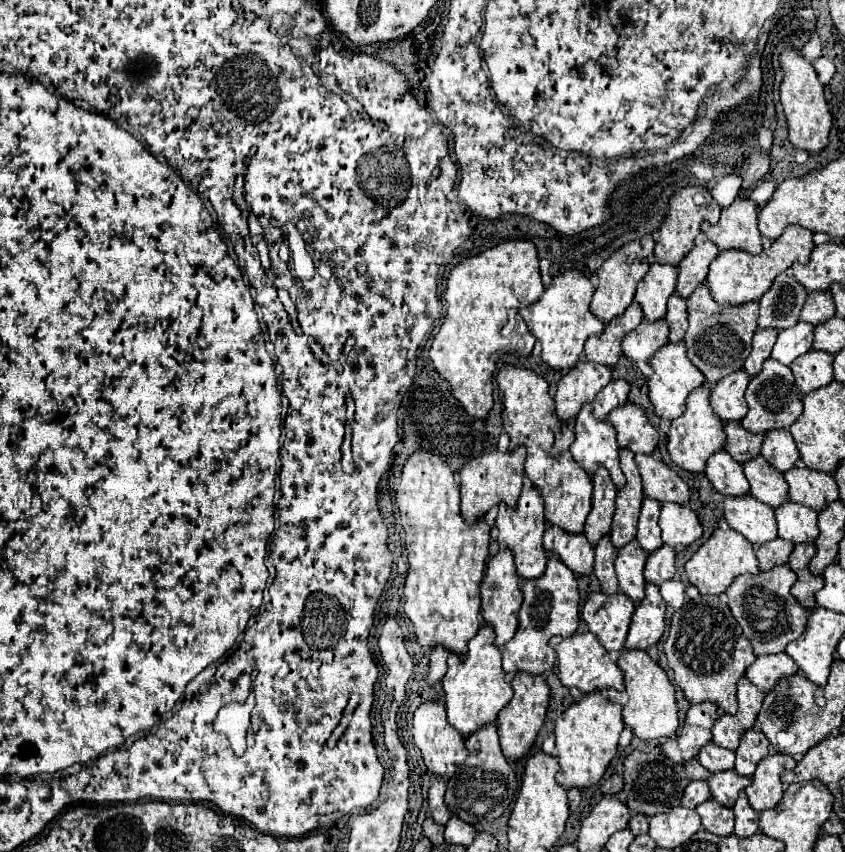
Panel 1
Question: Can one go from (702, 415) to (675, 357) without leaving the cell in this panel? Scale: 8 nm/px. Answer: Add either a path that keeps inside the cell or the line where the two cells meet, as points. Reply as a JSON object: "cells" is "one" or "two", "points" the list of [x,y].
{"cells":"two","points":[[672,421],[675,417],[681,416],[685,412],[688,394],[694,388],[698,388],[698,386],[702,386],[705,383]]}

